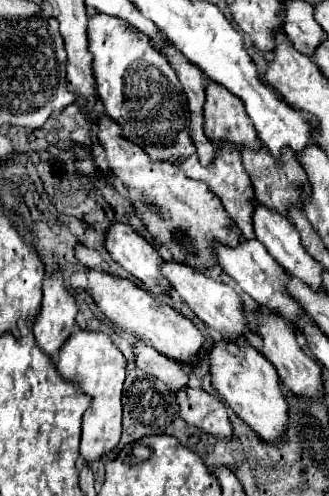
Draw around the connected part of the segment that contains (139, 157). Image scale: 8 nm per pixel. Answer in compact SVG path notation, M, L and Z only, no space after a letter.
M102 115L98 119L98 141L106 149L106 159L110 163L112 175L122 181L122 185L128 191L128 199L136 213L140 215L144 227L148 233L164 245L172 259L176 263L182 263L190 269L196 269L198 273L206 273L214 267L218 267L218 261L214 259L214 247L216 243L236 247L242 239L240 231L226 231L226 223L234 223L224 213L208 213L208 211L224 211L220 199L210 193L208 185L202 181L194 181L184 175L184 171L166 161L152 161L142 147L134 145L132 141L124 139L120 135L120 127L108 119L108 115Z

